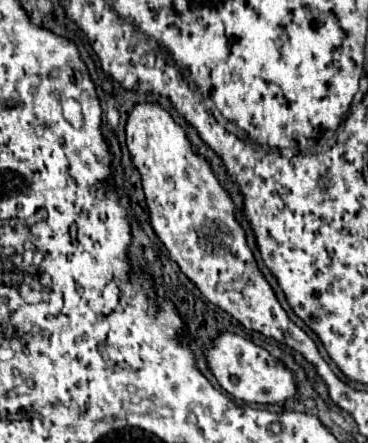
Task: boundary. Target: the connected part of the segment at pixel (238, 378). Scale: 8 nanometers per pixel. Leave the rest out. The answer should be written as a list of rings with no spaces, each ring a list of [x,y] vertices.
[[[223,332],[219,334],[211,348],[207,350],[207,362],[217,378],[217,382],[235,398],[243,402],[257,404],[279,404],[297,394],[299,386],[295,374],[277,358],[273,358],[265,348],[255,346],[251,340]]]

